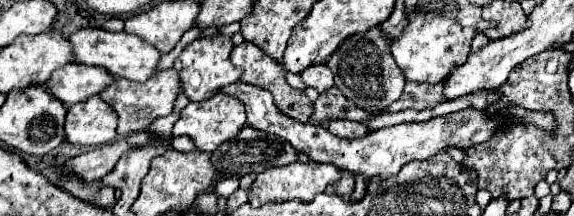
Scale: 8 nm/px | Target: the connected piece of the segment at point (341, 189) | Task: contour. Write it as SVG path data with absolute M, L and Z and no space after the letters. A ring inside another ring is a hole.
M341 172L341 180L333 184L333 192L345 200L349 200L351 192L353 192L353 186L355 186L355 180L351 178L351 174L347 172Z

